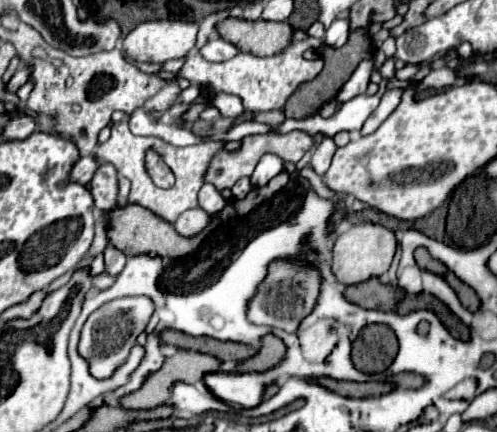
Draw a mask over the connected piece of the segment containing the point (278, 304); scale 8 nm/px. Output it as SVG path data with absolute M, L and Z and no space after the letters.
M283 260L283 264L275 264L275 268L271 268L267 280L259 286L259 292L255 294L255 300L251 300L251 308L247 316L253 324L295 332L299 320L303 320L303 316L307 316L307 312L311 312L311 308L315 306L319 284L321 284L321 276L315 268L297 266L289 260Z

